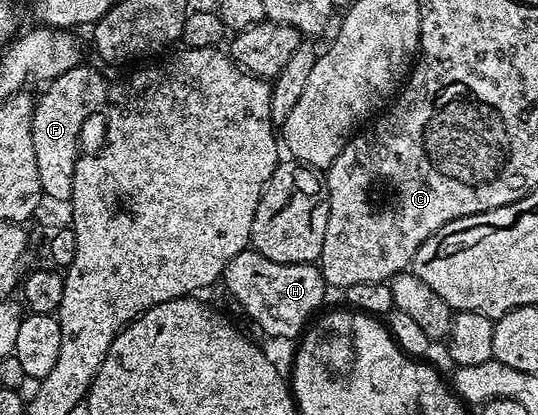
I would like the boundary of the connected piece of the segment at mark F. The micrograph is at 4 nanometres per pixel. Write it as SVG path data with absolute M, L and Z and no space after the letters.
M80 64L60 76L56 76L45 87L42 95L37 95L32 116L32 148L36 148L36 168L40 172L40 188L47 199L54 202L69 203L72 196L72 182L76 176L76 164L80 157L78 145L82 142L82 129L86 121L108 102L108 81L94 66Z

